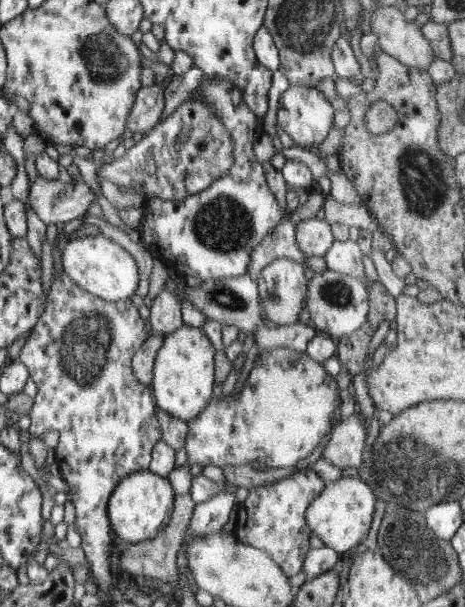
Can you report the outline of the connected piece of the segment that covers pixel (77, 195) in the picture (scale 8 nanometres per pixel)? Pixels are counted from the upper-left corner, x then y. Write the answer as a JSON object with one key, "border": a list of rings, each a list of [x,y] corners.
{"border":[[[38,177],[34,182],[29,181],[27,198],[33,212],[45,223],[56,224],[66,223],[70,220],[76,220],[87,213],[88,206],[91,201],[96,200],[96,195],[90,189],[91,186],[86,185],[82,181],[74,183],[68,182],[67,179],[48,181],[42,177]]]}

